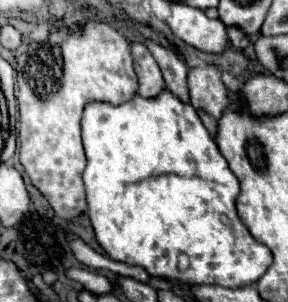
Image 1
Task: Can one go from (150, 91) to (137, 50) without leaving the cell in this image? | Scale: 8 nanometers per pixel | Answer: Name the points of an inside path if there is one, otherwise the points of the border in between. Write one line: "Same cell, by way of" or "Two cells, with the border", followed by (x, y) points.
Same cell, by way of (151, 81)

